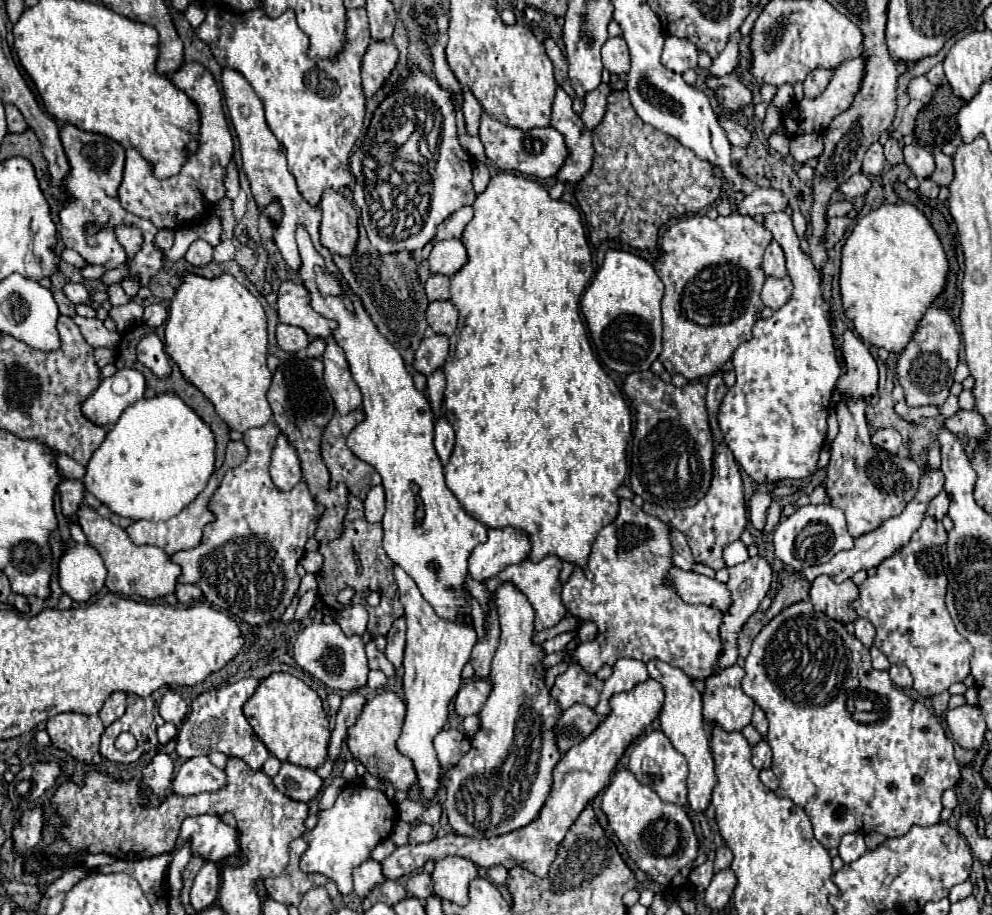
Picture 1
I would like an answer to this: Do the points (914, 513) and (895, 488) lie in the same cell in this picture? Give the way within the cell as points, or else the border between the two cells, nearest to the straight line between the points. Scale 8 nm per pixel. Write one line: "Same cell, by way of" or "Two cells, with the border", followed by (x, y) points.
Two cells, with the border (855, 540), (860, 535), (874, 531), (884, 521), (897, 517), (904, 511), (906, 505), (916, 496), (924, 470)

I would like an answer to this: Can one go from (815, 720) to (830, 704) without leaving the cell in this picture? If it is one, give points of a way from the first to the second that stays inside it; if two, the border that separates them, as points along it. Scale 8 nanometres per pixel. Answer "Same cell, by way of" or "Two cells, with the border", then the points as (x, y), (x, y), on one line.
Same cell, by way of (824, 714)

